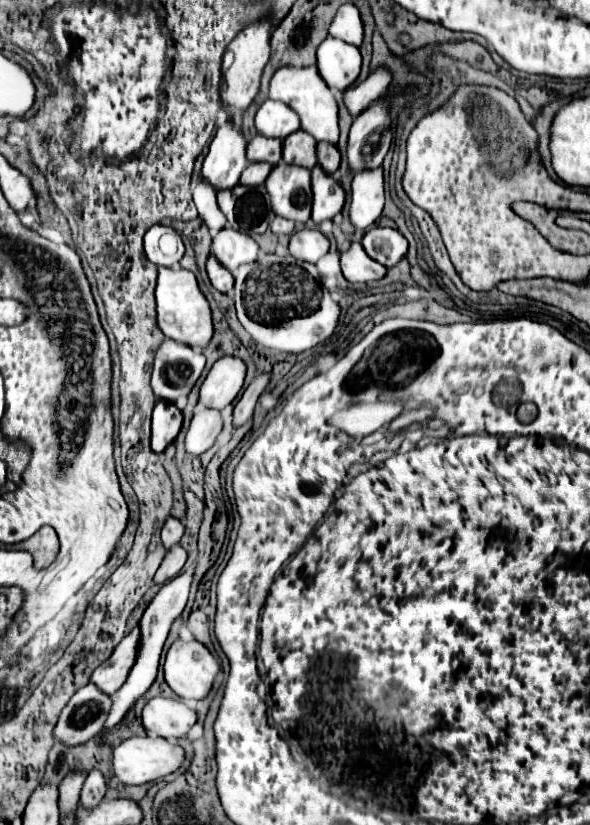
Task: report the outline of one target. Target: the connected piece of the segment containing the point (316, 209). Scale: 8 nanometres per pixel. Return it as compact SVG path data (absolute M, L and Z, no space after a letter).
M319 166L311 170L313 180L313 214L311 220L321 224L323 220L331 220L335 214L341 212L345 204L345 192L337 180L325 174Z

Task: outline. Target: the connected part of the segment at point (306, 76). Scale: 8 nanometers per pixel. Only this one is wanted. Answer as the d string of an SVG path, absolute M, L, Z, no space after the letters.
M283 66L283 68L279 68L269 82L269 98L289 104L289 108L293 108L293 112L297 112L297 116L301 120L301 130L309 132L317 142L325 140L329 144L337 144L337 140L339 140L337 102L335 102L333 94L329 92L325 80L319 76L315 66L307 66L307 68Z

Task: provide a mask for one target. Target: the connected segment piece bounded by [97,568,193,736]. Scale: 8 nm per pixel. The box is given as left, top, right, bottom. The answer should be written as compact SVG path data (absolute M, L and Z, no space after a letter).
M187 568L183 570L177 578L173 578L171 582L167 582L159 594L151 600L151 604L147 606L141 622L139 622L139 630L141 630L141 638L139 638L139 648L137 648L137 658L135 658L135 664L133 668L129 670L129 676L125 680L125 684L113 694L113 708L109 710L109 716L101 728L101 732L97 736L105 736L107 732L111 732L127 714L127 710L151 688L153 680L157 678L157 666L159 666L159 656L161 656L161 650L163 650L163 644L167 640L167 634L169 634L169 628L173 624L173 620L183 612L185 608L185 602L187 602L187 596L189 596L189 586L191 586L191 576L193 576L193 568Z

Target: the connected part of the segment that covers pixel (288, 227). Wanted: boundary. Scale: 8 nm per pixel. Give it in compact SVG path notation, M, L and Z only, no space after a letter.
M275 216L275 220L269 224L269 228L271 228L271 232L273 234L293 234L293 228L295 228L295 224L291 222L291 220L285 220L285 218L279 218L279 216Z

